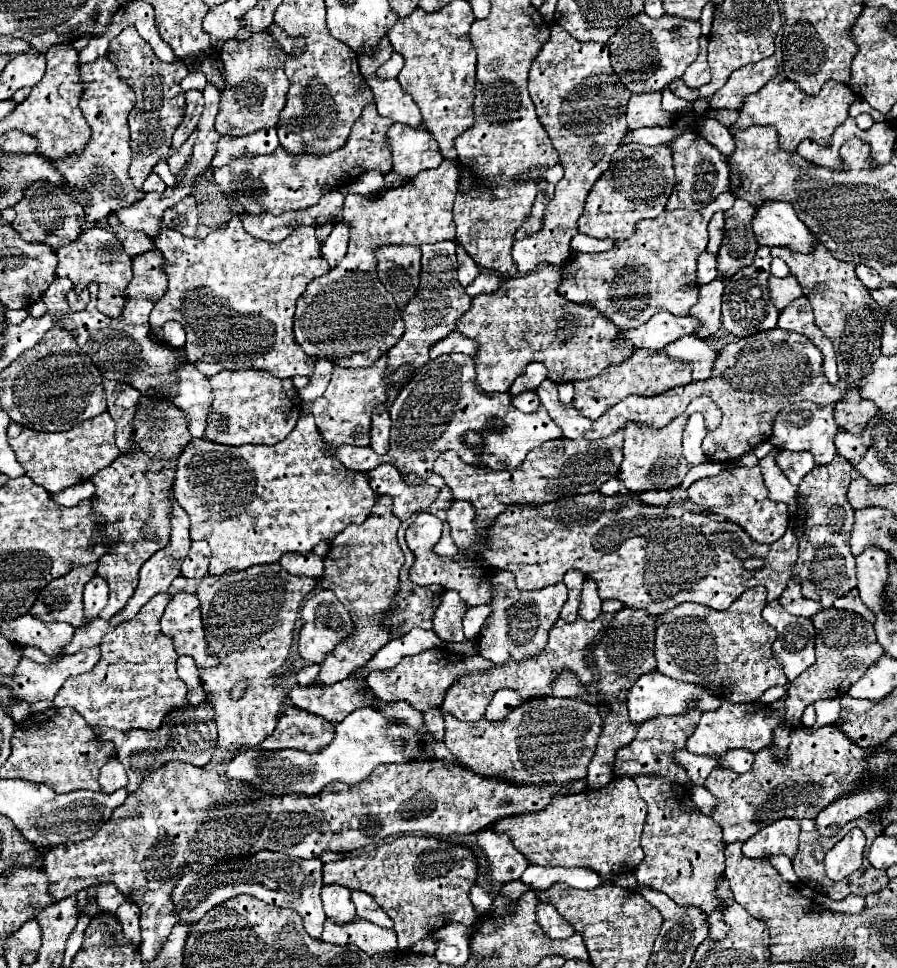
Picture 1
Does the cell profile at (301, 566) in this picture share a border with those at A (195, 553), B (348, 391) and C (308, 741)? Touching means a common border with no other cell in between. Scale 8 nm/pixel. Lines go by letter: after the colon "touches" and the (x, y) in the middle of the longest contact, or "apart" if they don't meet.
A: apart
B: apart
C: apart

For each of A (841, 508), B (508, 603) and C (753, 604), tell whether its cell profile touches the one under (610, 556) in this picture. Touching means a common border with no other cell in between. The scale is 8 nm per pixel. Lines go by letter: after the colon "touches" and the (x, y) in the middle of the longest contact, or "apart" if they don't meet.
A: touches (797, 550)
B: touches (521, 589)
C: touches (720, 609)

